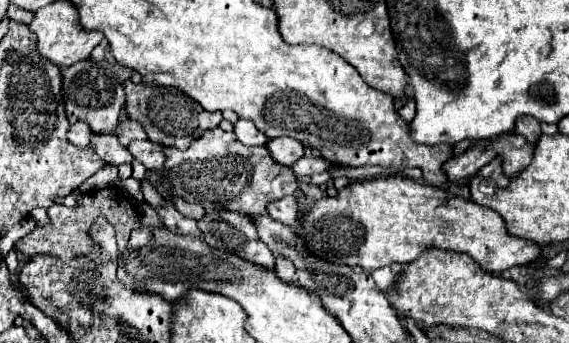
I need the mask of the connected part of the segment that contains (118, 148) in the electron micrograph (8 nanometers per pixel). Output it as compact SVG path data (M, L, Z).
M92 133L90 139L90 147L108 163L112 165L120 165L120 163L132 163L132 155L128 153L128 149L124 149L116 135L106 135L106 133Z

